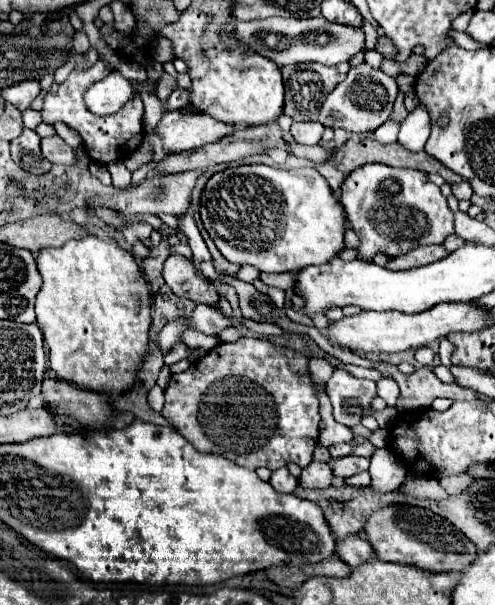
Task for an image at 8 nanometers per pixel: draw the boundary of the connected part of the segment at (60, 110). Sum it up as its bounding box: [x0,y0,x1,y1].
[42,54,144,162]

